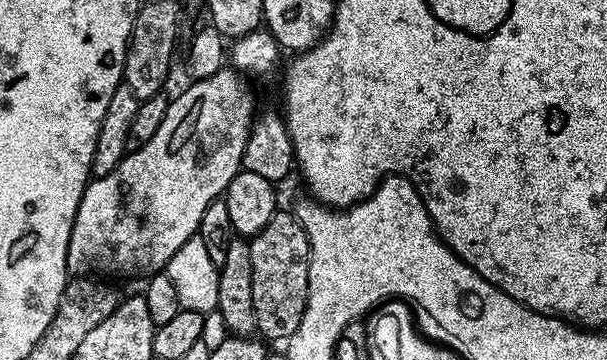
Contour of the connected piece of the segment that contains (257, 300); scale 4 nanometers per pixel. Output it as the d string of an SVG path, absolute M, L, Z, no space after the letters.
M278 210L263 229L249 237L248 243L252 254L252 310L256 314L257 331L263 332L261 335L267 341L289 341L290 336L296 334L296 326L300 326L300 318L304 318L304 310L310 293L308 290L308 270L310 269L308 234L293 211Z

